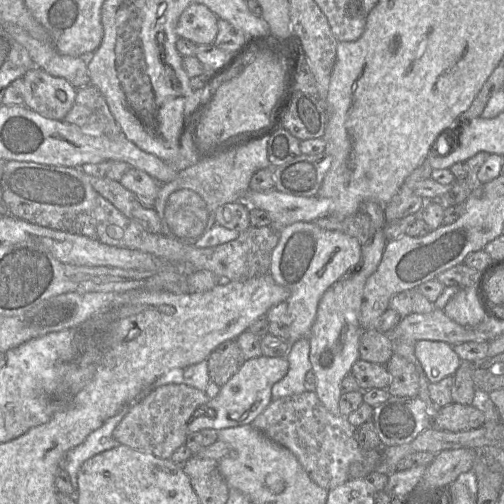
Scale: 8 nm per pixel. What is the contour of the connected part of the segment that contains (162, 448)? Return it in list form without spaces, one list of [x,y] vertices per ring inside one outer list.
[[[186,384],[162,385],[131,407],[117,425],[114,438],[122,445],[143,452],[149,452],[161,459],[170,459],[173,452],[185,445],[188,423],[197,408],[209,401],[208,395]]]

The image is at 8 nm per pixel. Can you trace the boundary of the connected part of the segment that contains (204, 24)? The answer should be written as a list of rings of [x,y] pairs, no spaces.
[[[191,3],[181,14],[176,26],[179,38],[196,45],[212,45],[217,36],[218,17],[205,5]]]

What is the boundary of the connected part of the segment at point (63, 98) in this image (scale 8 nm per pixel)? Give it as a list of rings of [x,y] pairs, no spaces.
[[[38,67],[27,71],[22,80],[24,106],[43,117],[64,120],[74,104],[77,88]]]

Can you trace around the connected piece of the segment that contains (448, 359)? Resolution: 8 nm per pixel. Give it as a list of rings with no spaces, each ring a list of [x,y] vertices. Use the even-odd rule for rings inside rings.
[[[416,341],[414,352],[430,383],[453,376],[462,363],[453,346],[443,341]]]

